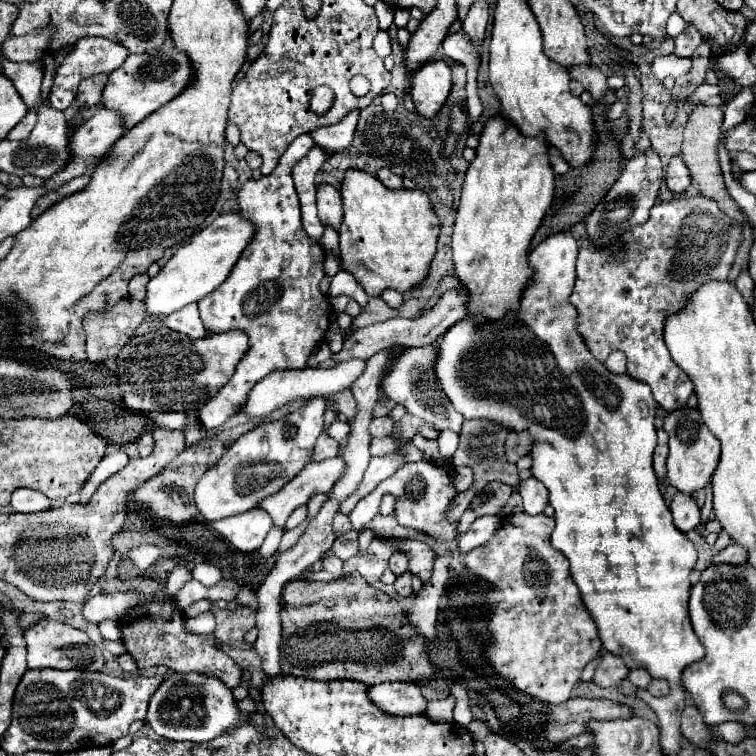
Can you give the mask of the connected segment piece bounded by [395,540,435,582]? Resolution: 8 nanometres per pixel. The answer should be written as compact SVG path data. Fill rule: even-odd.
M397 540L397 548L405 552L407 560L409 560L409 572L419 576L423 582L429 580L431 570L433 570L433 550L419 540Z

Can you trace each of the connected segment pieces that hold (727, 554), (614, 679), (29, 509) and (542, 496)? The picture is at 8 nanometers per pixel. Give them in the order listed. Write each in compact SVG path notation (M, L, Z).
M731 542L727 548L719 550L713 558L715 564L719 562L727 562L727 564L747 564L747 548L743 548L741 544Z
M607 652L601 660L601 664L597 666L593 680L601 688L611 688L611 686L619 686L627 678L627 674L629 674L629 670L627 670L625 662L619 656L613 656Z
M19 488L13 492L13 498L11 498L11 506L15 512L23 512L23 514L33 514L33 512L45 512L45 510L51 510L53 508L53 502L43 496L41 492L37 490L31 490L31 488Z
M527 478L519 484L519 494L523 498L523 508L527 514L541 514L545 506L549 504L547 500L547 488L535 478Z

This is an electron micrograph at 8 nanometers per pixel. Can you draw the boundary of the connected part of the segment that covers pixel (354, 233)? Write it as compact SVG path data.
M347 170L341 186L345 220L341 224L339 246L341 246L341 270L355 276L359 286L367 296L381 296L383 290L397 290L401 294L411 292L429 276L429 266L437 252L439 236L439 218L435 216L431 198L423 190L391 190L385 188L373 174Z

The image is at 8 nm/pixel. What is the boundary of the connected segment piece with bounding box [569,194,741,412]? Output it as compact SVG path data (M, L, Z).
M701 194L655 204L643 226L631 228L607 246L593 244L583 236L577 282L569 300L577 308L577 332L587 342L589 352L605 362L611 352L621 350L627 356L627 374L649 384L663 410L685 408L693 384L671 360L663 340L663 324L707 280L727 280L739 238L741 228L719 210L715 200Z

